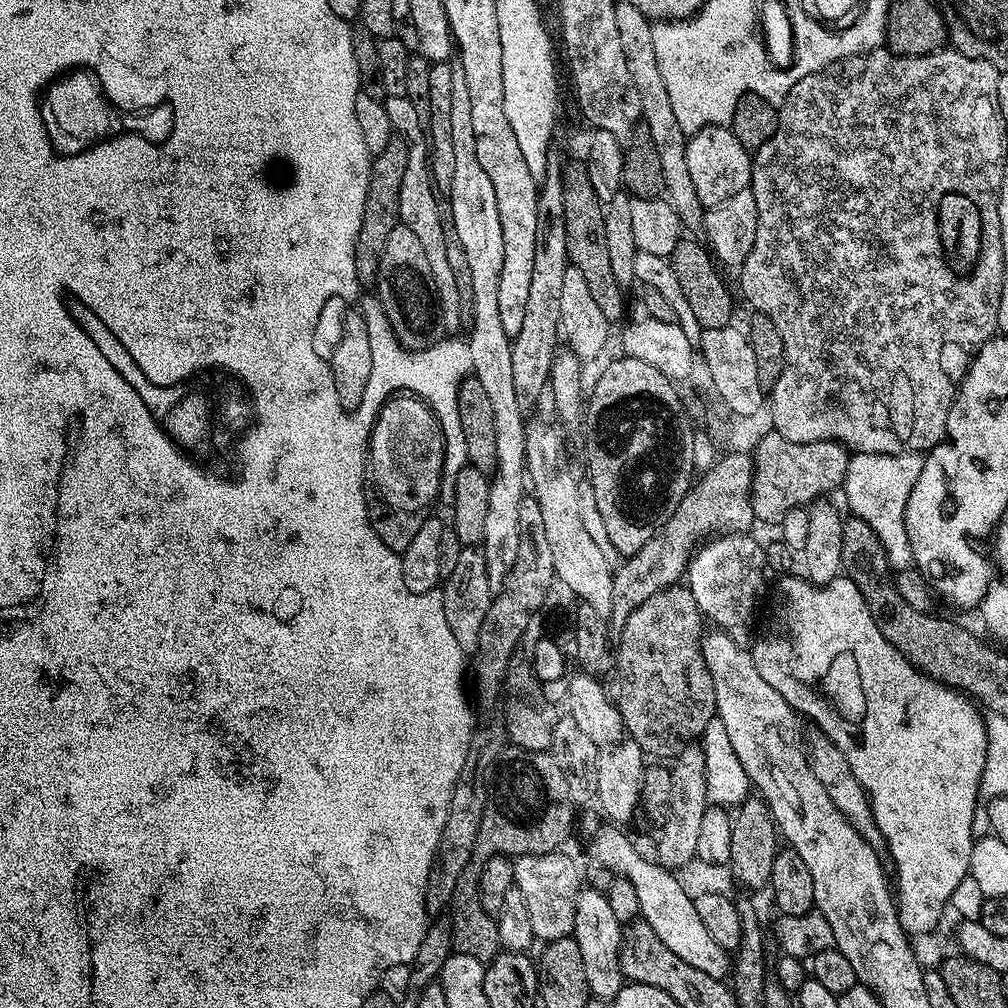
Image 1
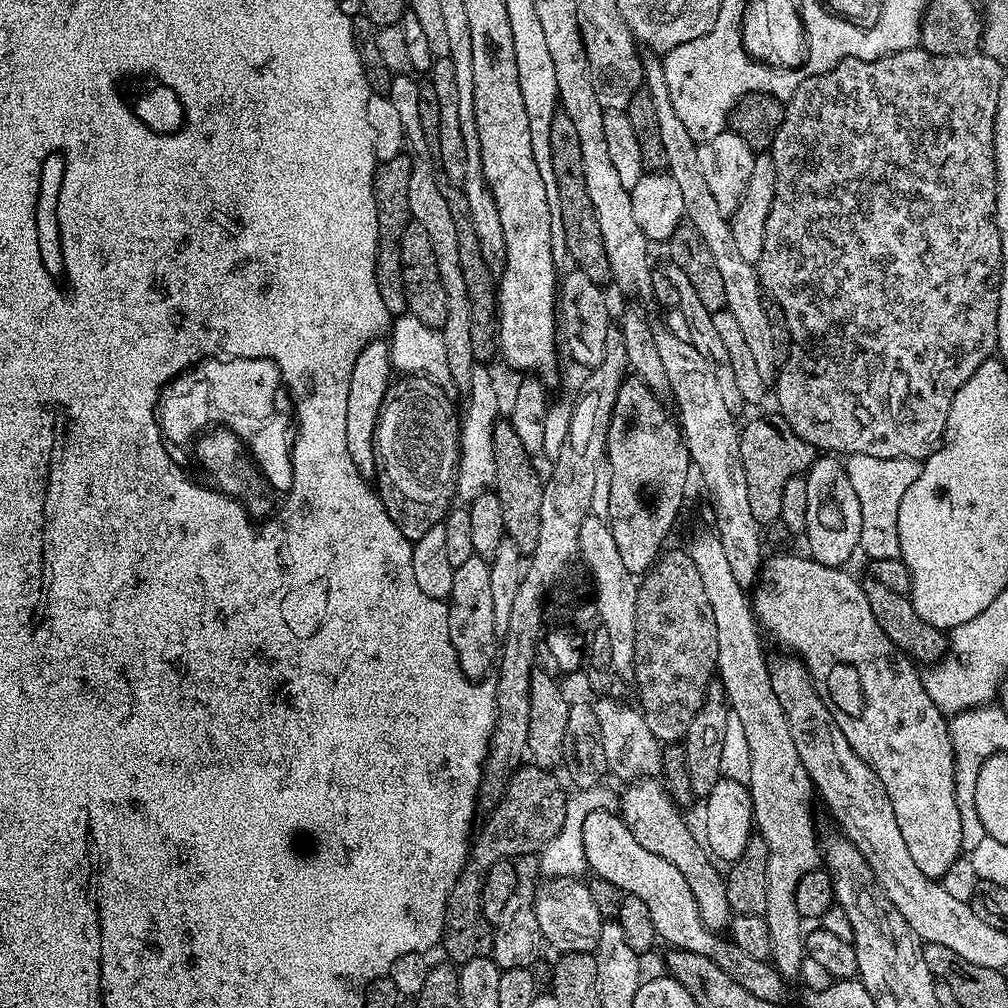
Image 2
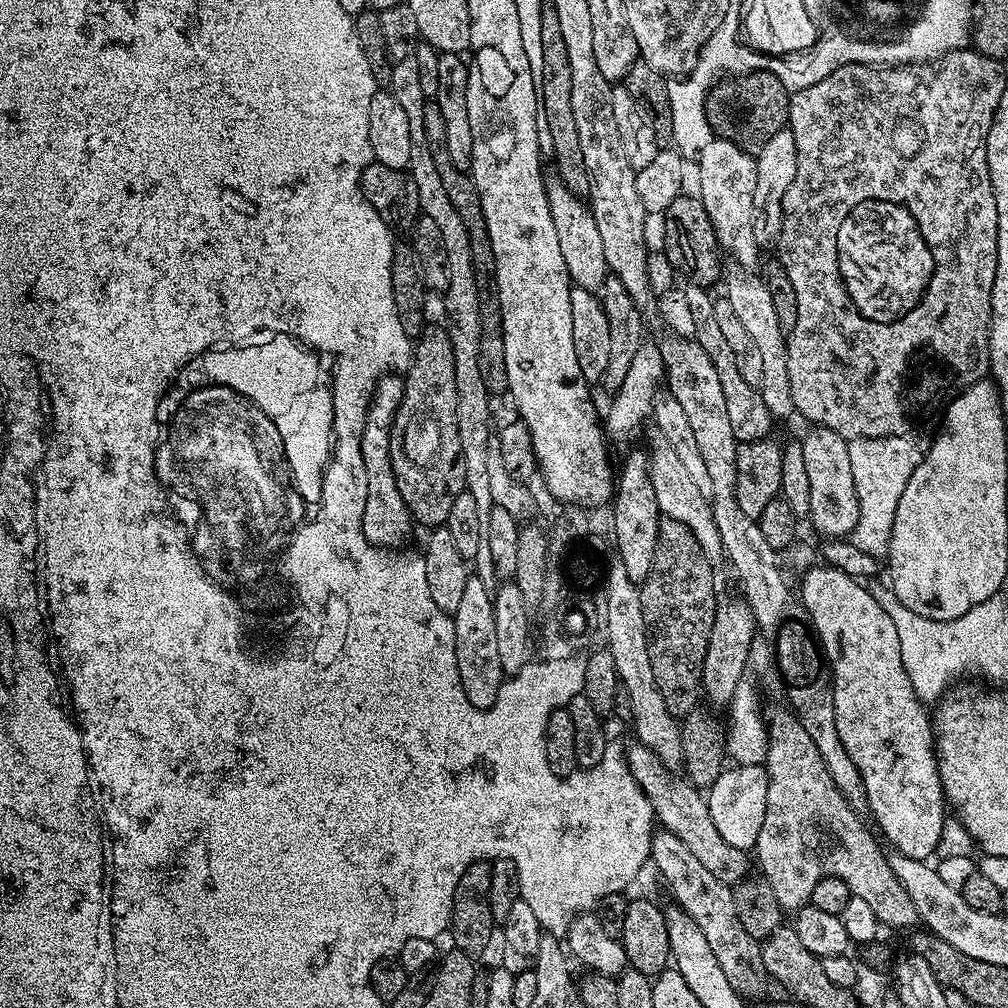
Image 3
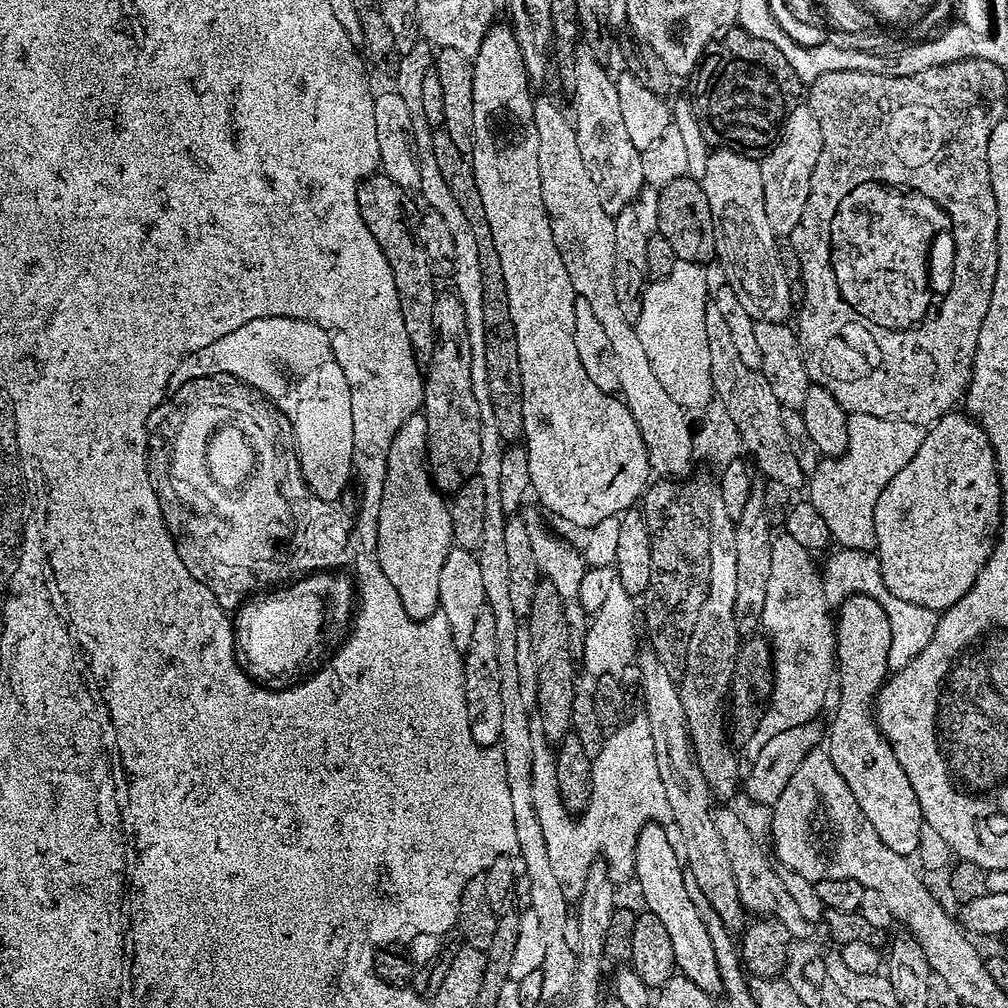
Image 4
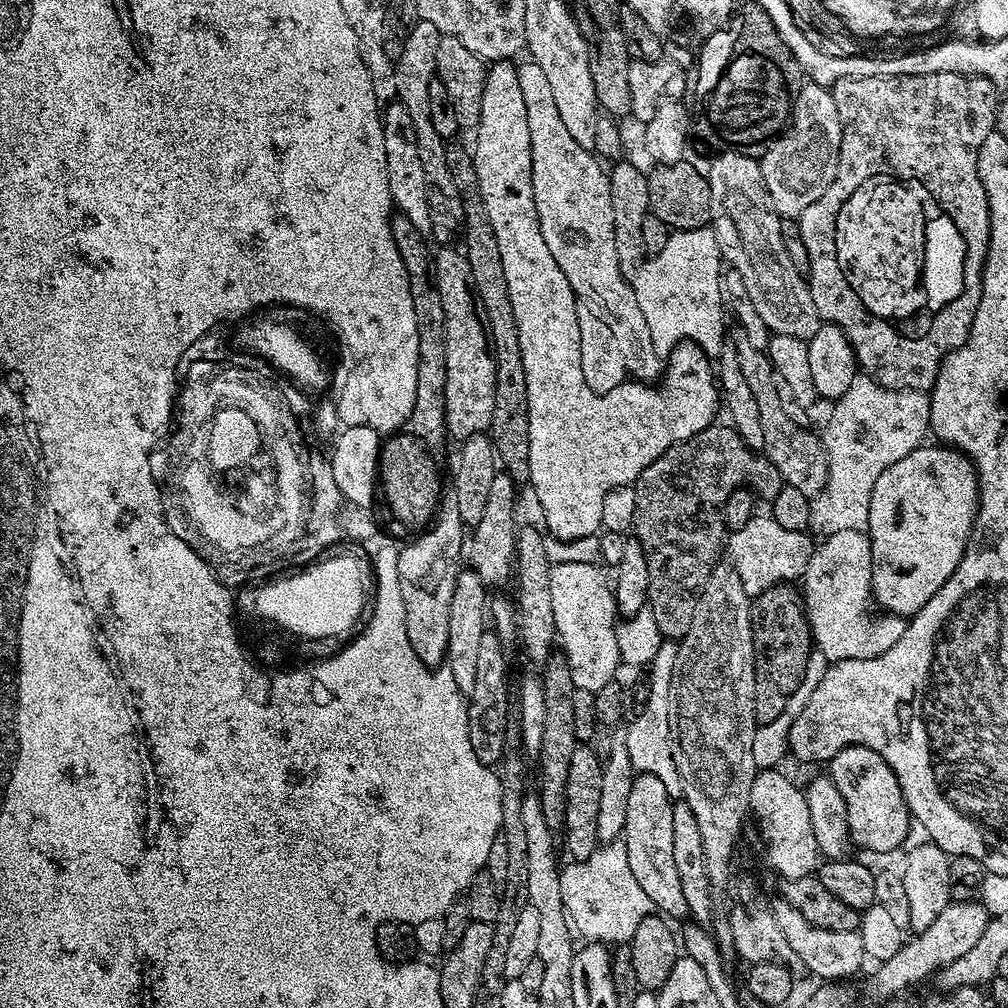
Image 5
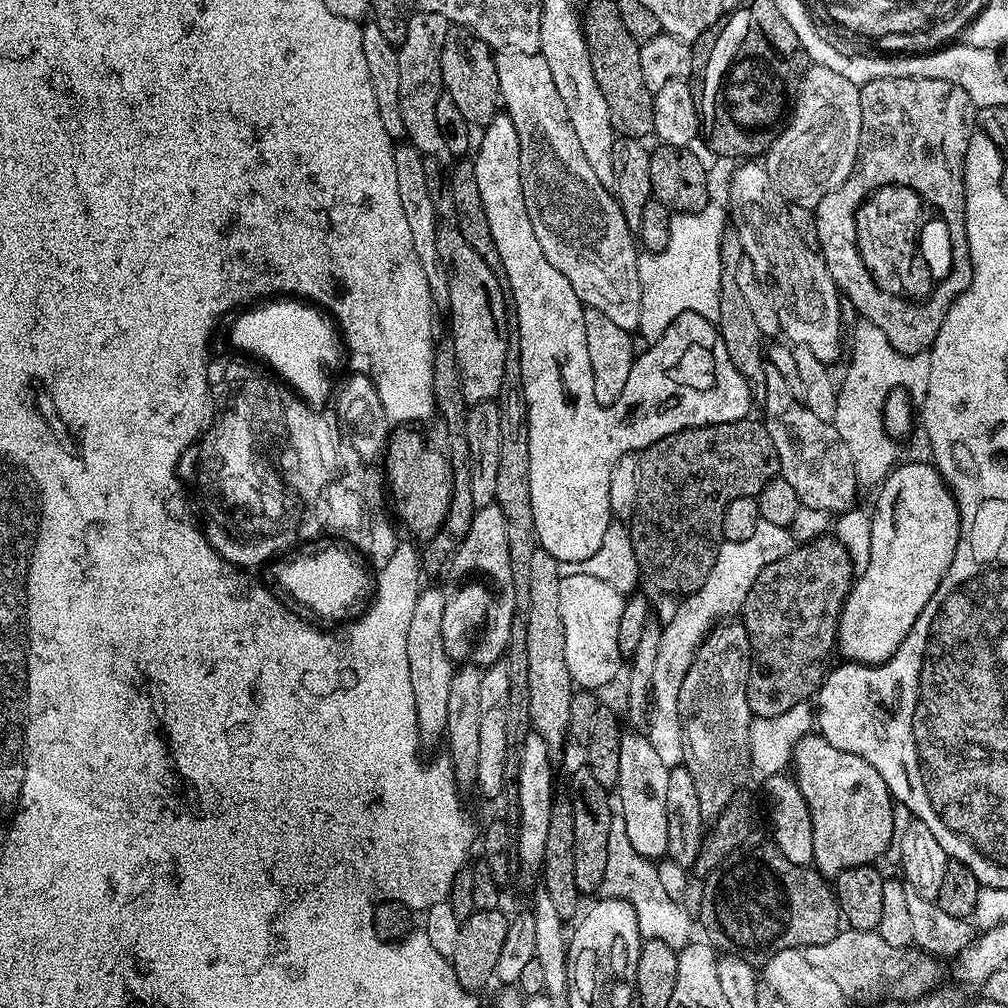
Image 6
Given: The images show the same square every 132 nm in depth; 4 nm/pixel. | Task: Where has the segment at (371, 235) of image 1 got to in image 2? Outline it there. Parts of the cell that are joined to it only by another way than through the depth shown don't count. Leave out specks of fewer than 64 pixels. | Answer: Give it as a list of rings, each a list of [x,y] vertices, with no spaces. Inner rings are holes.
[[[401,154],[377,163],[376,199],[371,202],[373,213],[378,218],[378,234],[380,245],[376,247],[376,281],[378,294],[382,294],[382,302],[386,305],[389,317],[395,318],[409,311],[406,292],[400,270],[400,245],[398,243],[402,230],[410,223],[410,166],[411,155]]]

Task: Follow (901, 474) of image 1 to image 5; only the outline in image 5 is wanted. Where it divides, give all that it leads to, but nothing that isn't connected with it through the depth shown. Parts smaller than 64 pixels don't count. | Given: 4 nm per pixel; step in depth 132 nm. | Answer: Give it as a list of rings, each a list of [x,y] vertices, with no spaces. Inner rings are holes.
[[[858,374],[850,388],[831,405],[832,417],[822,431],[824,449],[828,455],[828,482],[824,491],[812,500],[810,529],[820,538],[854,530],[867,533],[870,522],[870,494],[874,494],[874,482],[882,478],[882,470],[890,470],[894,462],[902,462],[906,454],[925,443],[924,435],[930,432],[930,396],[927,392],[909,392],[899,388],[887,388],[867,374]]]

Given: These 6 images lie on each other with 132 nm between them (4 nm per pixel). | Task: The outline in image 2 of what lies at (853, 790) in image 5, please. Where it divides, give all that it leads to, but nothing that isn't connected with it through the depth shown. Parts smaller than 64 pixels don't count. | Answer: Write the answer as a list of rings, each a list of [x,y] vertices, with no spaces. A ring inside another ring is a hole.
[[[808,554],[772,556],[769,560],[767,557],[763,561],[760,575],[754,585],[754,591],[756,591],[756,596],[754,592],[754,612],[767,635],[769,632],[770,635],[776,636],[778,643],[785,644],[789,648],[785,648],[789,653],[795,654],[803,660],[808,667],[808,672],[812,675],[812,685],[822,698],[822,702],[830,710],[838,730],[842,730],[842,734],[846,734],[846,742],[850,742],[854,754],[858,754],[858,758],[862,758],[862,762],[866,762],[870,766],[870,770],[874,770],[874,774],[882,782],[884,793],[894,806],[894,818],[898,818],[898,830],[902,830],[902,838],[906,838],[906,850],[910,850],[910,858],[914,858],[918,870],[922,870],[922,874],[926,874],[929,878],[942,878],[946,874],[946,870],[950,870],[950,866],[954,866],[954,862],[961,859],[963,846],[962,818],[958,814],[955,801],[955,758],[948,733],[949,721],[940,712],[938,706],[930,700],[930,696],[924,689],[921,673],[918,670],[916,673],[917,665],[899,648],[896,648],[894,642],[890,642],[890,638],[886,638],[886,634],[882,634],[882,626],[878,626],[878,622],[874,622],[870,602],[866,602],[863,583],[859,579],[856,581],[846,571],[843,567],[831,568],[823,565]]]

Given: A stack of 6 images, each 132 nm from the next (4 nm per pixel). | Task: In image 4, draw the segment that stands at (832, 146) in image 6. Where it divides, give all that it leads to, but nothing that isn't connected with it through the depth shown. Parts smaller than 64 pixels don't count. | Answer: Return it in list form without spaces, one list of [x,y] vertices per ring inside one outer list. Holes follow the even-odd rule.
[[[797,103],[791,114],[780,126],[780,135],[759,161],[762,170],[762,194],[766,206],[766,219],[777,237],[791,237],[794,226],[802,218],[806,198],[810,194],[810,180],[814,166],[818,166],[818,154],[822,154],[822,130],[818,118],[808,109],[807,103]]]

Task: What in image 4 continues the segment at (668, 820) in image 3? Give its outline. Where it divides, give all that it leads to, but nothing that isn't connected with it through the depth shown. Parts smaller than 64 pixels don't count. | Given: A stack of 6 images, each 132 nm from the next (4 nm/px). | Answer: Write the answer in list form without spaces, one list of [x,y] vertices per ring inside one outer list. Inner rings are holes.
[[[717,807],[714,815],[716,829],[722,838],[722,846],[726,846],[728,861],[734,870],[734,878],[738,882],[740,891],[740,900],[743,901],[745,909],[749,913],[756,912],[752,914],[759,914],[761,917],[774,917],[778,922],[782,922],[782,926],[786,926],[786,930],[790,930],[790,934],[794,938],[807,937],[810,921],[802,916],[794,898],[790,898],[790,894],[782,886],[780,872],[772,869],[773,861],[770,859],[769,853],[766,848],[766,853],[764,853],[763,846],[756,841],[755,834],[748,829],[747,822],[740,820],[739,814],[731,812],[728,808]],[[767,855],[770,861],[768,861]]]

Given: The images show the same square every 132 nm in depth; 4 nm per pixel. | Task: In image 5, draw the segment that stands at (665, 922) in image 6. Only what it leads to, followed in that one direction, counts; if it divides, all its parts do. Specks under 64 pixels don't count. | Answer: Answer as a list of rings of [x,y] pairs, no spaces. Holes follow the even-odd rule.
[[[621,839],[599,845],[586,860],[565,863],[561,867],[559,886],[571,927],[577,935],[582,934],[583,939],[590,942],[631,943],[638,926],[655,911],[646,890],[631,873],[629,855]]]

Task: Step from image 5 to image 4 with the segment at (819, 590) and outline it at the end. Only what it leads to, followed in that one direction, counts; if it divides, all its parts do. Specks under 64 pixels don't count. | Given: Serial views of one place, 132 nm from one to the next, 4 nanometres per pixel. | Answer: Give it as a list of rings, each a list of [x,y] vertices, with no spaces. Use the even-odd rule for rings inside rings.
[[[853,548],[837,549],[836,553],[827,560],[826,564],[823,563],[821,574],[824,594],[830,606],[839,606],[852,596],[868,596],[874,598],[882,606],[882,610],[885,610],[886,618],[890,621],[891,644],[887,660],[891,671],[896,671],[907,666],[929,644],[929,640],[933,637],[934,630],[937,628],[939,613],[933,611],[932,608],[918,607],[914,603],[906,603],[904,599],[890,594],[890,590],[887,590],[886,584],[882,580],[881,564],[877,553],[873,551],[858,551]]]

